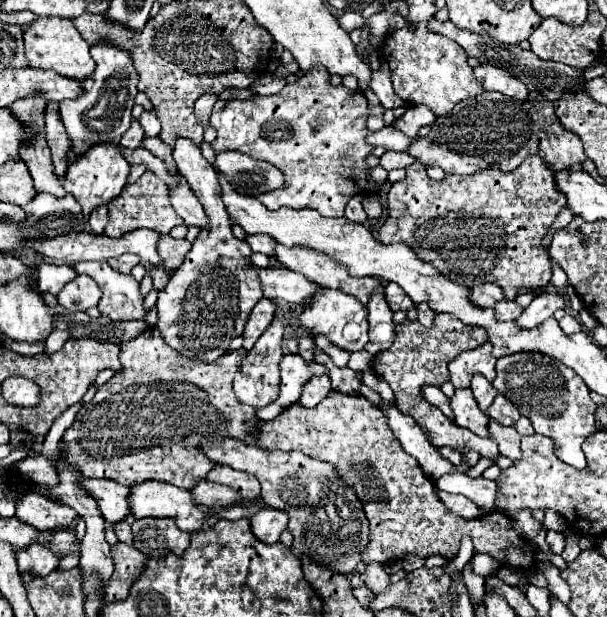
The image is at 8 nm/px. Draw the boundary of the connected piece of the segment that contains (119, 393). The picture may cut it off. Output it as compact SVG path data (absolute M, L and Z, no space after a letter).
M148 329L134 341L124 343L120 349L122 349L120 361L124 365L124 373L112 377L108 383L98 387L94 401L90 401L80 409L80 417L78 417L80 429L76 421L76 425L72 425L62 437L66 461L78 467L78 471L84 477L112 479L120 485L134 485L146 479L158 479L182 489L190 489L194 481L204 479L206 473L218 465L210 461L206 453L198 449L198 445L202 445L202 441L222 441L226 437L232 437L266 451L276 451L276 449L302 451L312 459L320 459L334 465L338 475L346 481L346 485L350 485L356 491L370 523L370 545L368 549L362 551L362 561L366 565L370 563L388 565L406 555L452 557L458 553L460 541L464 535L472 537L474 553L490 555L492 559L498 561L500 567L504 565L504 567L530 571L536 565L532 545L520 539L508 515L500 511L492 511L476 519L462 519L452 511L448 511L446 505L438 499L434 483L422 473L422 467L418 465L418 461L414 461L414 457L402 451L400 441L390 431L390 425L384 413L362 395L346 395L340 391L330 391L330 395L314 409L306 409L296 401L272 421L262 421L256 415L258 409L242 405L232 391L234 375L240 369L242 359L246 357L244 349L230 351L218 357L218 361L214 363L190 361L178 355L174 349L170 349L170 345L164 343L162 335L156 329Z

